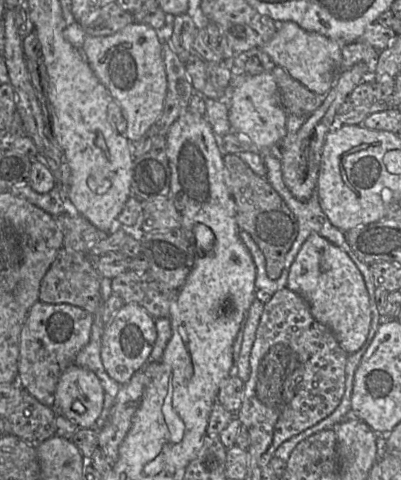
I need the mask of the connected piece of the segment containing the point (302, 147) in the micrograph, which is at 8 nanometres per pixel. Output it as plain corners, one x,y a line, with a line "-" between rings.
364,62
340,72
329,92
324,95
322,104
306,118
297,134
294,135
293,142
289,143
286,136
281,141
279,149
283,182
299,201
307,201
316,188
325,138
333,124
340,104
358,84
366,79
368,79
368,66

